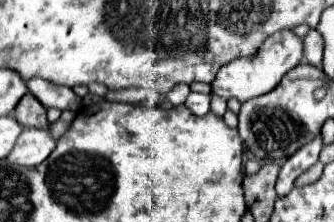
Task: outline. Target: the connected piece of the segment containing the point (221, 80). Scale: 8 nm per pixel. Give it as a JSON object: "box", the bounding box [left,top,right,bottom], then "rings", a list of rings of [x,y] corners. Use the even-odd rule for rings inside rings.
{"box":[211,29,303,103],"rings":[[[291,29],[277,31],[271,37],[267,37],[265,43],[261,45],[261,49],[255,55],[251,55],[249,59],[235,59],[233,63],[223,65],[219,69],[213,85],[211,85],[213,95],[223,97],[225,101],[231,99],[231,97],[235,97],[241,103],[245,103],[245,101],[249,101],[253,97],[265,95],[273,87],[277,87],[277,83],[283,79],[283,75],[289,69],[293,69],[295,65],[299,65],[301,59],[303,59],[303,39],[297,37]]]}

